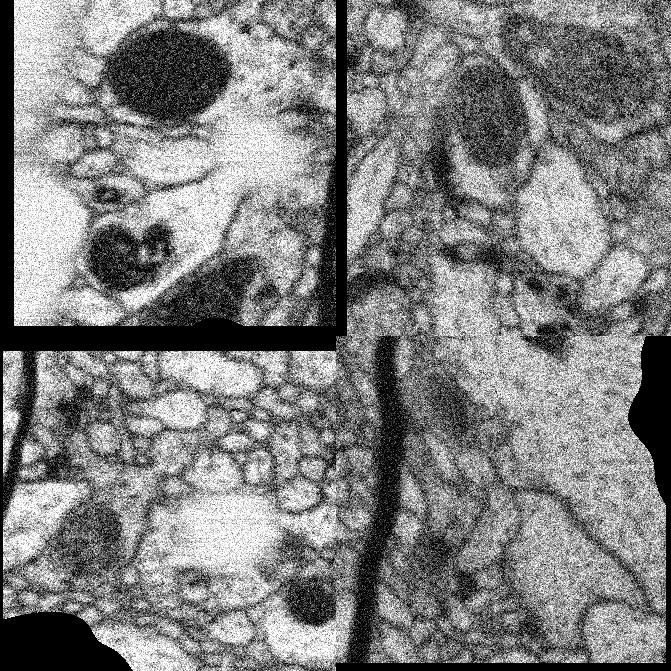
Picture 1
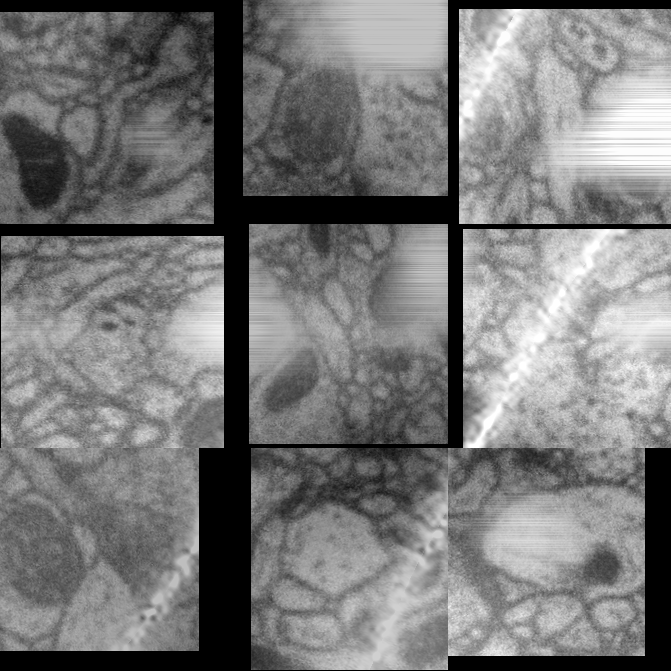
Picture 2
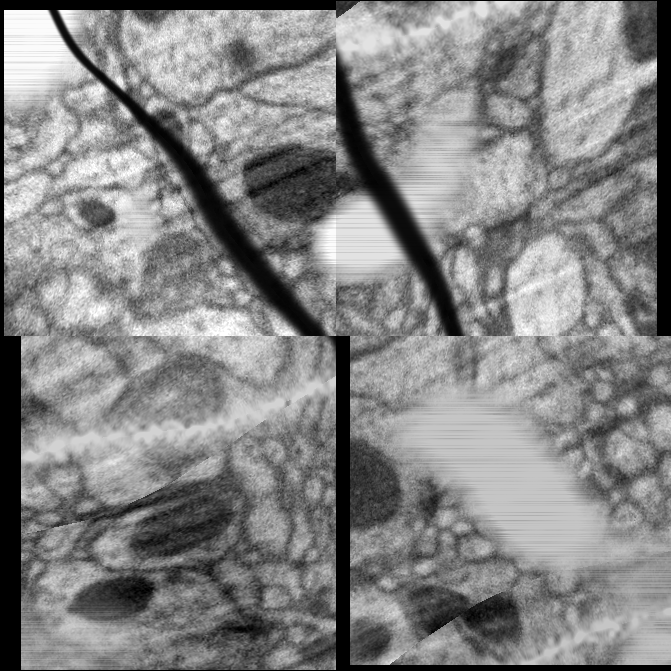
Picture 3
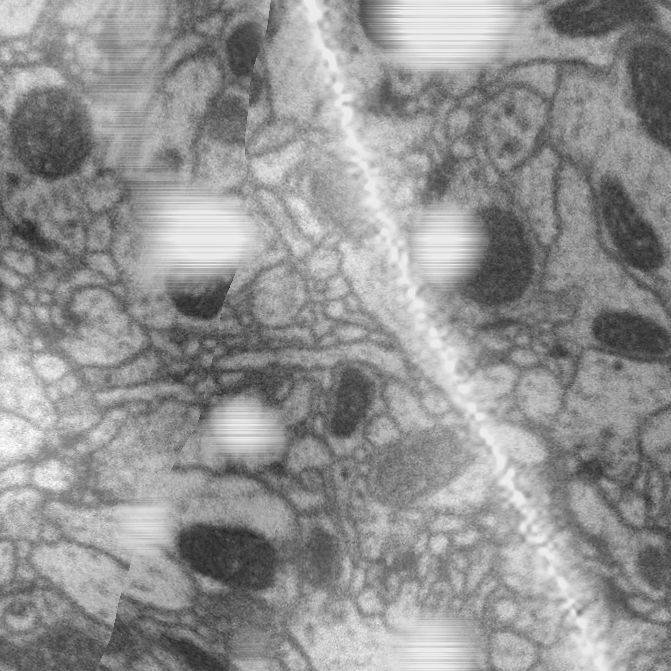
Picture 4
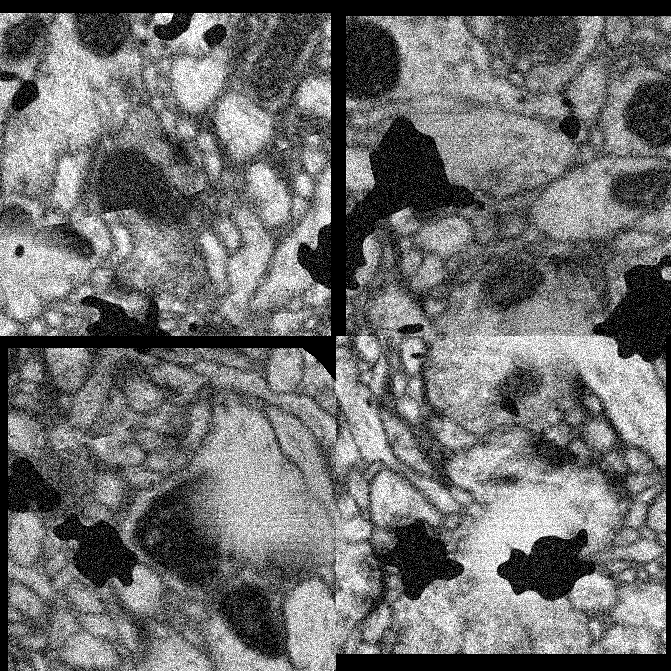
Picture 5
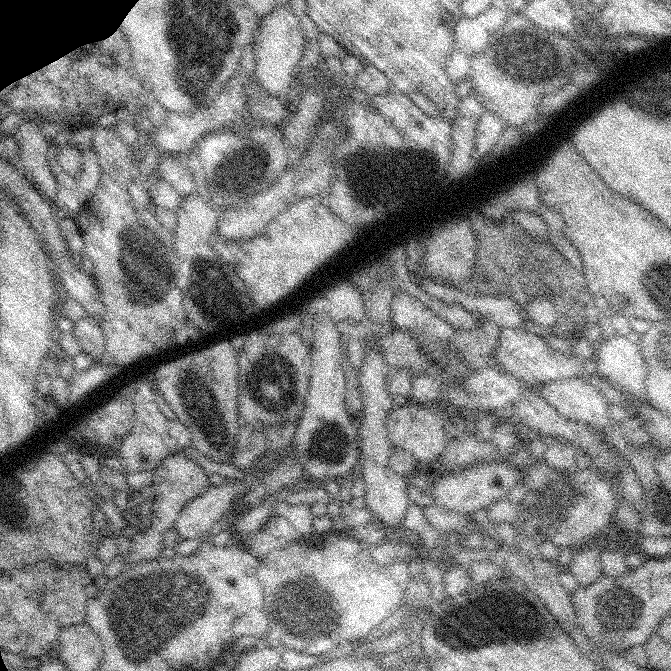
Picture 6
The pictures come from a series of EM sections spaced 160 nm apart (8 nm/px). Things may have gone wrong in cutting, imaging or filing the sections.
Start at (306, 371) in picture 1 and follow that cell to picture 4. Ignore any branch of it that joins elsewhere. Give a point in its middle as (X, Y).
(615, 395)

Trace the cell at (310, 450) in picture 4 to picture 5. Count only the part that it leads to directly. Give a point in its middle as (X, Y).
(140, 589)

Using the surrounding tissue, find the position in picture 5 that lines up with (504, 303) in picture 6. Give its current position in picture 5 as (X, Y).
(205, 236)

